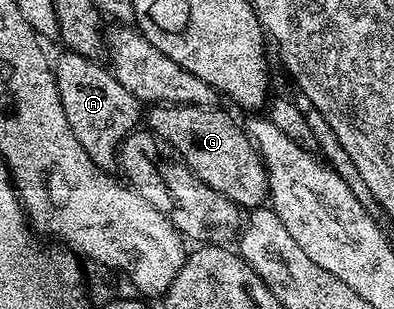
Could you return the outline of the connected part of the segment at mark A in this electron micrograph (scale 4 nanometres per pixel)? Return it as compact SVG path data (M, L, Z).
M64 51L62 55L63 57L59 61L57 59L54 61L53 71L57 90L61 94L61 106L65 106L65 118L69 118L69 127L73 129L77 142L81 142L81 146L85 146L85 154L89 154L89 158L93 158L93 162L98 168L114 169L120 144L130 132L136 131L140 127L141 101L133 94L129 94L129 90L125 90L125 86L121 86L121 82L115 77L115 73L111 71L110 67L104 66L100 61L85 58L79 52Z

